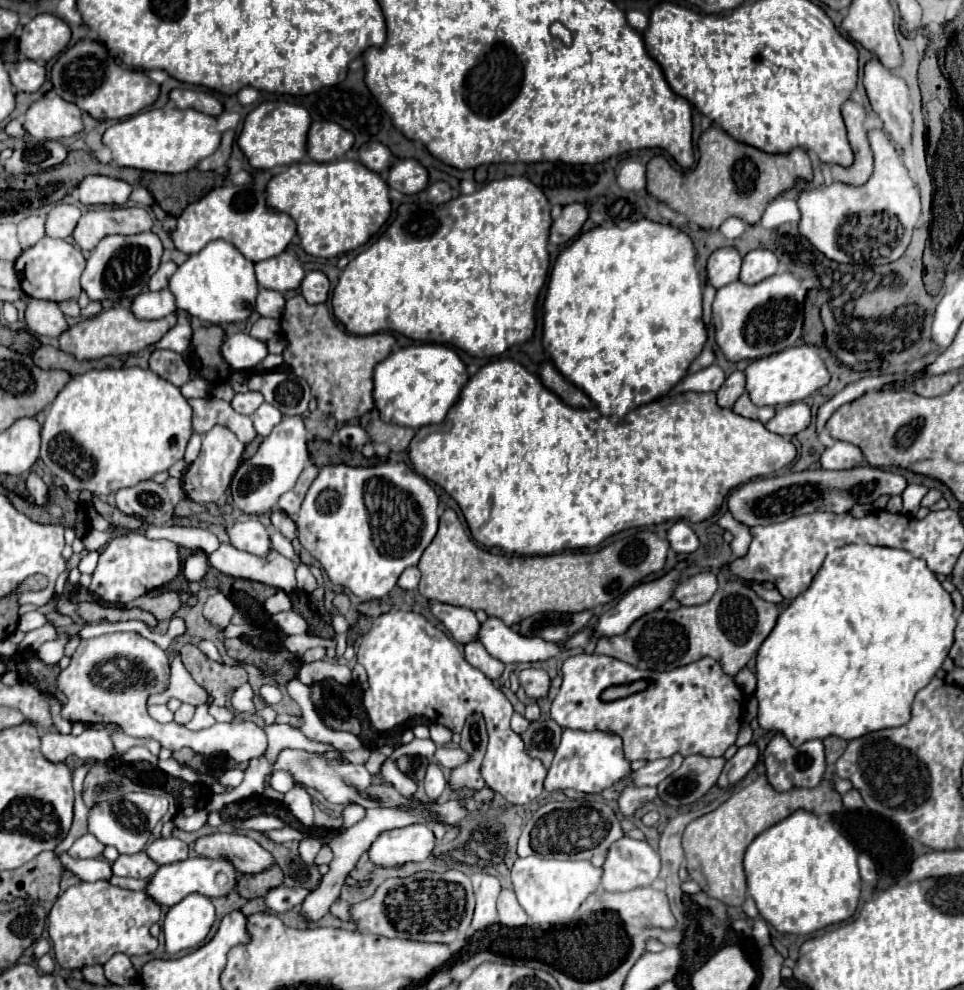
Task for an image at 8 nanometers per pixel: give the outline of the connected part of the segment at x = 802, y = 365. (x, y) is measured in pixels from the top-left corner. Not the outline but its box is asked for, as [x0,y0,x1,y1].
[746,345,830,405]

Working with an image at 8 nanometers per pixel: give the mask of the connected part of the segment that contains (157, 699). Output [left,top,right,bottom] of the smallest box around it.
[148,655,208,705]

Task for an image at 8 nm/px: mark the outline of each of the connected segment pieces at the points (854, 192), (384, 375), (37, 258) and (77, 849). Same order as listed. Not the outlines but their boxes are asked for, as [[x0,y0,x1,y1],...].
[[798,129,920,263],[374,342,468,429],[16,237,86,303],[68,833,104,859]]

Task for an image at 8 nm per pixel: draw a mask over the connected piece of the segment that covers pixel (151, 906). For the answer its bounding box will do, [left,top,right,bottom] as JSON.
[48,881,160,969]

